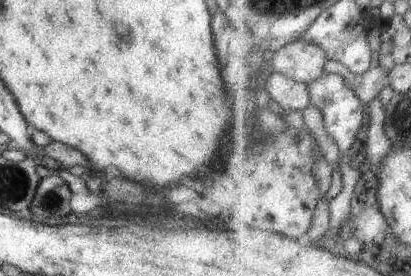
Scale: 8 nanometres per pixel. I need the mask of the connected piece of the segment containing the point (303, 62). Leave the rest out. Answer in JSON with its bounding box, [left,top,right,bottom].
[270,37,330,86]

